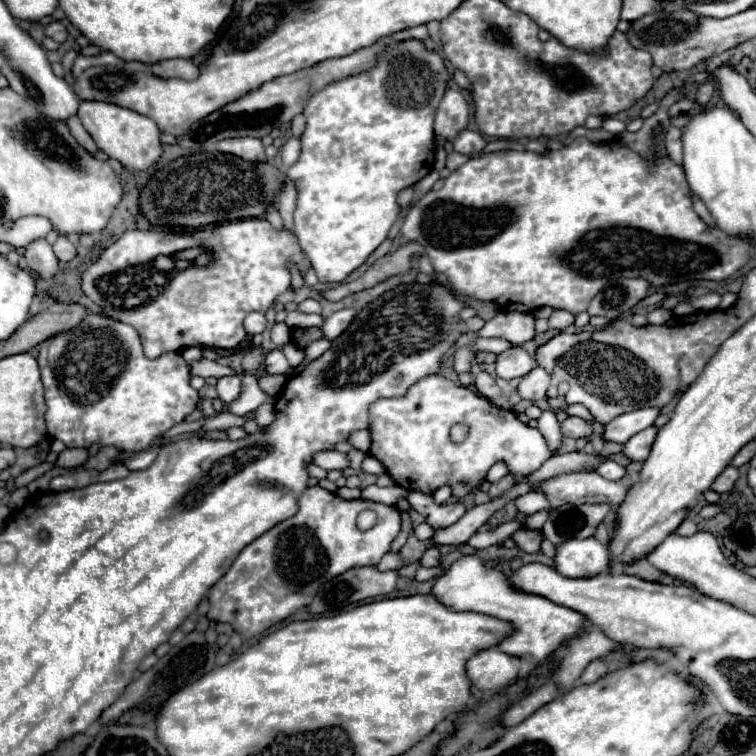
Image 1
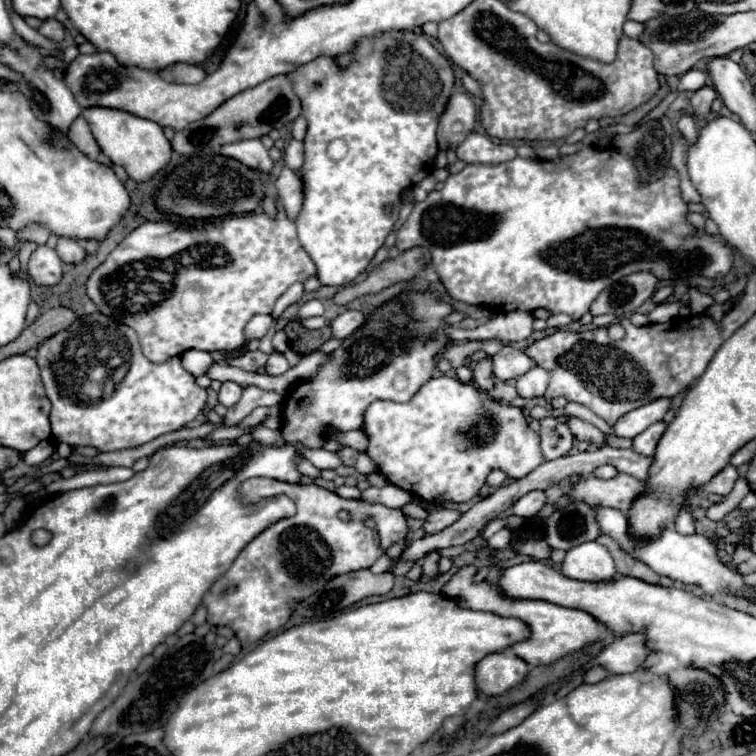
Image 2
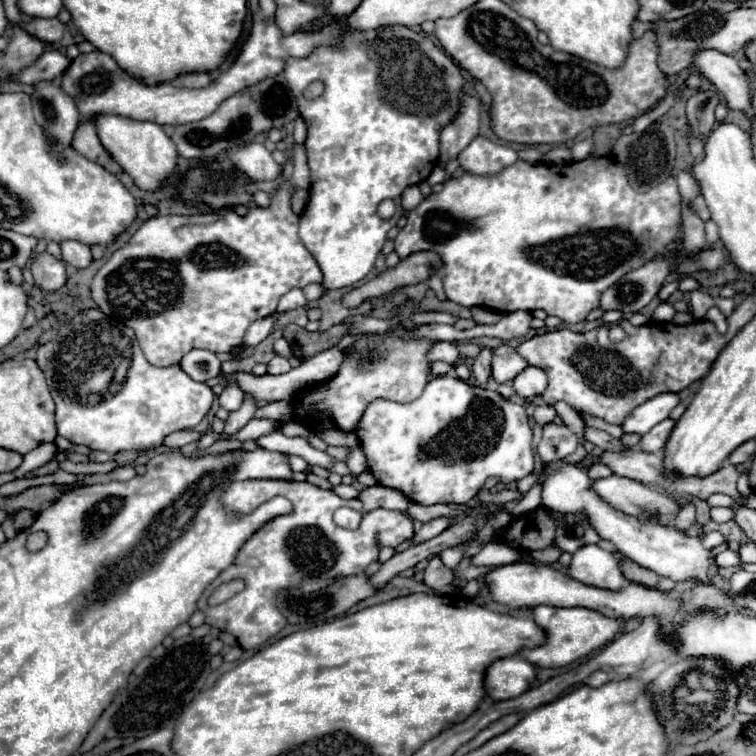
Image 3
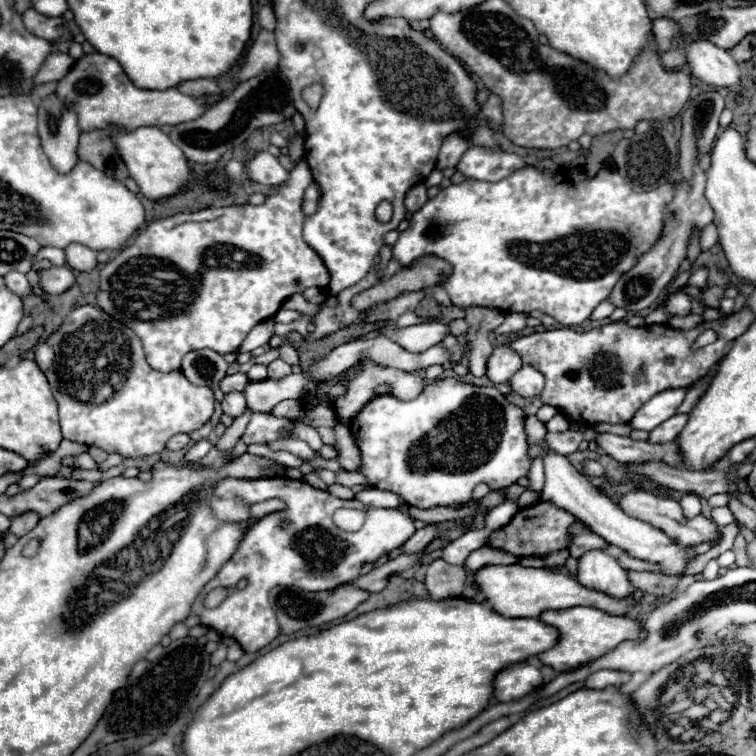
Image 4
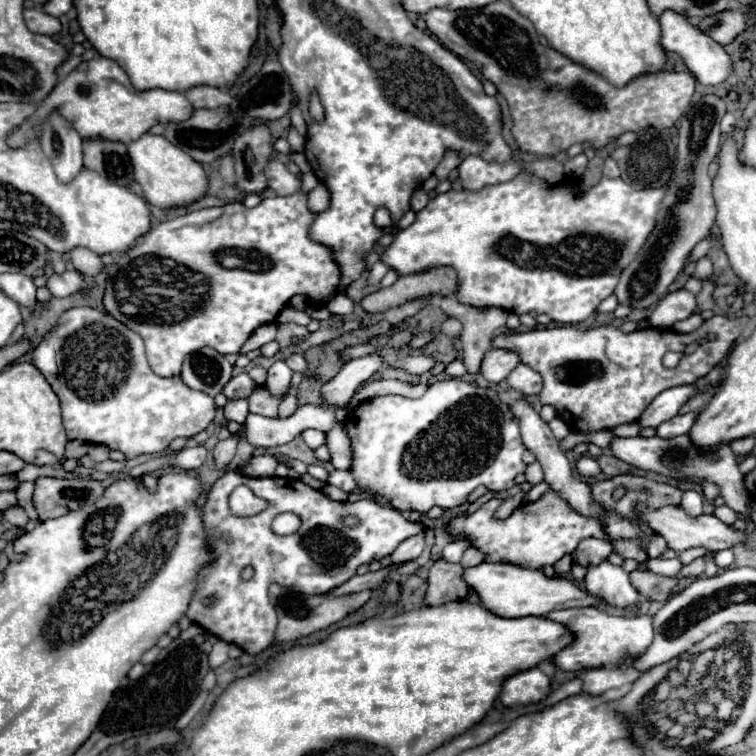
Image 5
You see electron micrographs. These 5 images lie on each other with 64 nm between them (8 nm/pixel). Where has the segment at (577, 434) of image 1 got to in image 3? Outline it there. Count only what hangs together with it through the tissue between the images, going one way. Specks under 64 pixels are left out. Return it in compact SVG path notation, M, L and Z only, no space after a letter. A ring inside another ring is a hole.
M586 426L584 436L586 436L588 442L592 442L594 446L598 446L602 450L608 450L608 452L628 452L630 450L628 446L624 446L624 442L620 438L614 438L608 432L602 432L602 430L596 430L596 428Z

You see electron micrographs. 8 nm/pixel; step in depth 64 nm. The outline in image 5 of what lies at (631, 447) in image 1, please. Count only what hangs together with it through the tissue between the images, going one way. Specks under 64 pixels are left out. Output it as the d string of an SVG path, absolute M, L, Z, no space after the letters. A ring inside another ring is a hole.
M688 412L688 414L674 416L672 420L668 420L668 422L658 426L658 436L662 436L662 438L674 438L674 436L690 432L692 424L696 422L696 416L698 416L698 412Z

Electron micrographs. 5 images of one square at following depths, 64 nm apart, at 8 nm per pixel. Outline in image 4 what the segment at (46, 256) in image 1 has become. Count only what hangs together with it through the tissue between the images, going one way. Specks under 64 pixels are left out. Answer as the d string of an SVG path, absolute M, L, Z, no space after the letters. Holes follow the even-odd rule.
M52 266L48 270L42 270L40 274L40 288L46 290L48 294L64 294L74 284L76 284L74 272L68 266L62 266L62 268Z

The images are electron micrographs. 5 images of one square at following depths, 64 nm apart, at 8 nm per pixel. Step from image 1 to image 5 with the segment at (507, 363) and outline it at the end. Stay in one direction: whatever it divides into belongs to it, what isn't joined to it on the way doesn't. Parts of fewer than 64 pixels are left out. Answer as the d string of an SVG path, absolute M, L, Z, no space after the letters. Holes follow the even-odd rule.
M492 348L492 350L488 350L484 354L484 360L480 364L480 374L488 382L498 384L498 382L502 382L516 368L518 362L520 362L520 358L514 352Z

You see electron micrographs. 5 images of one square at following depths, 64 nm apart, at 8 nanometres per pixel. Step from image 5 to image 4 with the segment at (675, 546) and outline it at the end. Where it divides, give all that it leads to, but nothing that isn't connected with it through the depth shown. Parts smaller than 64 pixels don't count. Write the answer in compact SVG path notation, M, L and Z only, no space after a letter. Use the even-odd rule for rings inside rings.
M636 490L636 492L630 492L626 494L622 500L620 500L620 508L632 516L632 518L638 518L638 520L644 520L648 524L652 524L654 528L660 528L666 536L672 536L674 544L680 544L680 546L698 546L702 542L710 542L710 544L718 544L720 538L722 538L722 530L720 526L706 518L706 516L696 516L696 518L686 518L680 504L676 500L670 500L670 498L660 498L660 496L654 496L654 494L648 494L644 490Z

